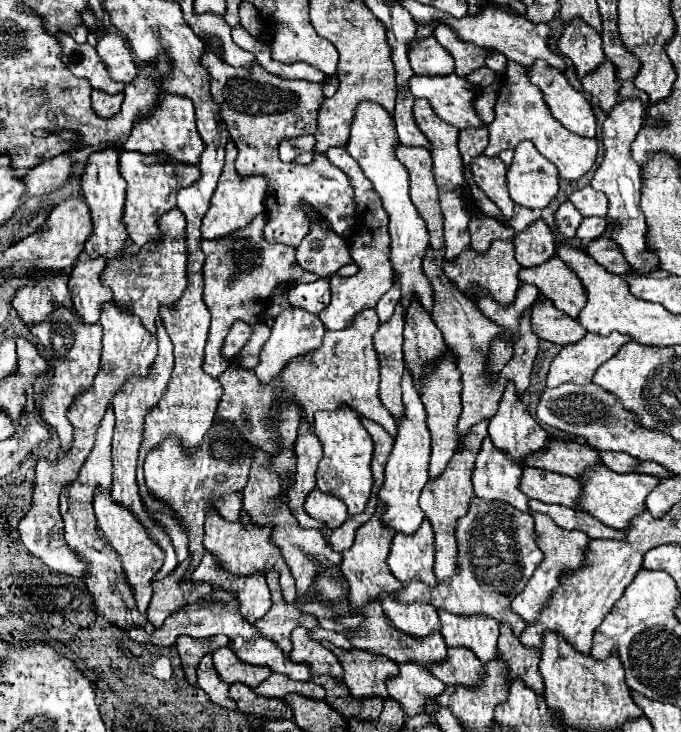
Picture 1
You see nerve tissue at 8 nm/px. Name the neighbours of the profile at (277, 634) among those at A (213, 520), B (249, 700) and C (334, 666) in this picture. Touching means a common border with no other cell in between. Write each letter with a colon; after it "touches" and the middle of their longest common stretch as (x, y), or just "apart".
A: touches (280, 586)
B: apart
C: touches (291, 632)

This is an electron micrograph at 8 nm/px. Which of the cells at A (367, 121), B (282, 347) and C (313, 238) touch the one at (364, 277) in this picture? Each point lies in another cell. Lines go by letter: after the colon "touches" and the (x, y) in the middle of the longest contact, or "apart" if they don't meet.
A: touches (381, 205)
B: touches (321, 321)
C: touches (350, 253)

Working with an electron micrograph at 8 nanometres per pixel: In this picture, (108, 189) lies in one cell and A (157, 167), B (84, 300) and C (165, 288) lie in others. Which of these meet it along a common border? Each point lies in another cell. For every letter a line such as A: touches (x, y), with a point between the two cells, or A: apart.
A: touches (124, 195)
B: touches (95, 257)
C: touches (116, 257)

